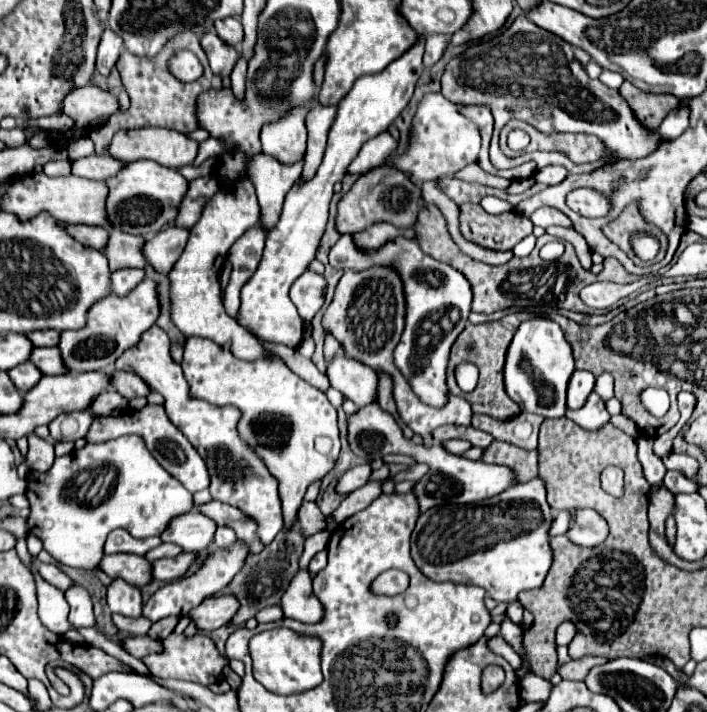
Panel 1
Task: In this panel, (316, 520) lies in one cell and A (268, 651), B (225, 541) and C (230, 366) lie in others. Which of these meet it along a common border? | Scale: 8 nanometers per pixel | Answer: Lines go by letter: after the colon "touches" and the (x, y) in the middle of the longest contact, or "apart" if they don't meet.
A: apart
B: apart
C: touches (298, 510)

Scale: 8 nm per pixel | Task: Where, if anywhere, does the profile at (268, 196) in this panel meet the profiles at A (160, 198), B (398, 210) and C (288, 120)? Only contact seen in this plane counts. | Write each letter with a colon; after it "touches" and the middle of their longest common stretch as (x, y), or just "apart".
A: apart
B: apart
C: touches (281, 160)

